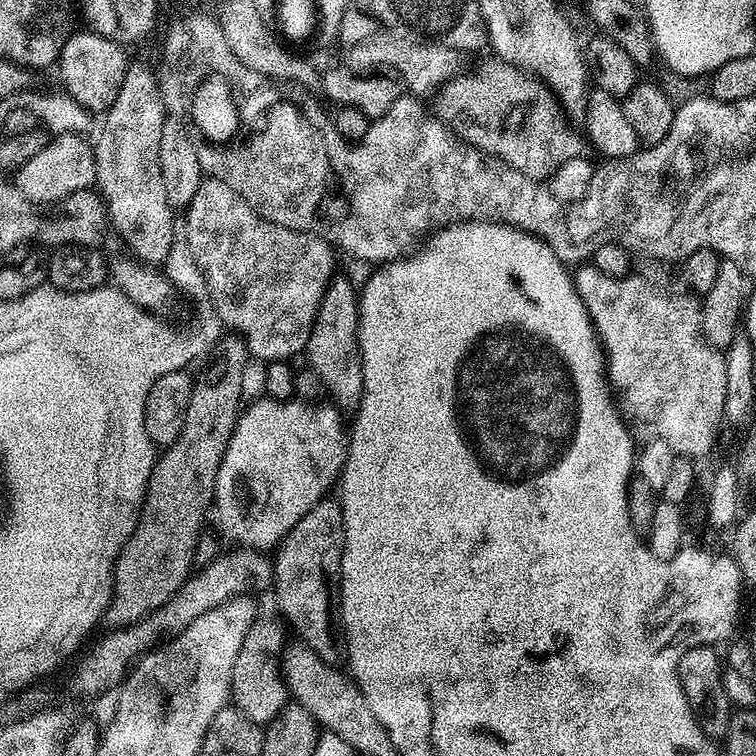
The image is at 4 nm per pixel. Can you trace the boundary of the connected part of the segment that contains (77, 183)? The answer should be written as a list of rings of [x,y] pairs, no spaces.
[[[76,134],[57,135],[49,139],[48,145],[38,150],[38,154],[30,158],[30,162],[15,169],[14,176],[14,187],[37,206],[65,200],[75,192],[89,191],[96,183],[96,160],[92,156],[92,145],[87,139]]]

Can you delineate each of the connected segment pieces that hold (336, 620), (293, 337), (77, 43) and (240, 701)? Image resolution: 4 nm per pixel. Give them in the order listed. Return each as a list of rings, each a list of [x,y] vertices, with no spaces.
[[[339,499],[319,500],[284,535],[274,552],[274,589],[287,627],[297,632],[322,659],[331,661],[342,652],[340,622],[340,563],[344,553],[344,519]]]
[[[211,178],[201,179],[198,190],[194,194],[194,198],[189,202],[186,209],[188,217],[184,220],[183,239],[188,241],[188,249],[190,254],[194,254],[194,262],[198,262],[198,270],[202,270],[202,278],[206,282],[206,290],[208,291],[207,303],[211,304],[215,319],[221,320],[225,324],[225,329],[231,330],[235,335],[241,336],[246,342],[249,353],[253,357],[256,356],[263,362],[271,362],[274,360],[291,361],[292,356],[301,355],[308,341],[309,330],[312,328],[312,322],[316,317],[318,306],[324,297],[324,291],[328,288],[328,282],[333,275],[332,269],[332,252],[333,245],[323,236],[314,236],[311,232],[299,232],[298,230],[288,229],[286,226],[278,226],[272,224],[268,220],[262,219],[258,213],[249,206],[234,190],[226,186],[226,183]]]
[[[87,30],[73,31],[60,51],[58,69],[63,91],[93,114],[103,114],[114,102],[128,70],[129,57],[124,57],[117,41],[110,36],[99,36]]]
[[[258,618],[247,631],[246,638],[234,660],[231,675],[231,699],[244,716],[261,726],[269,724],[279,715],[290,695],[281,675],[279,656],[286,645],[285,627],[281,621]]]

